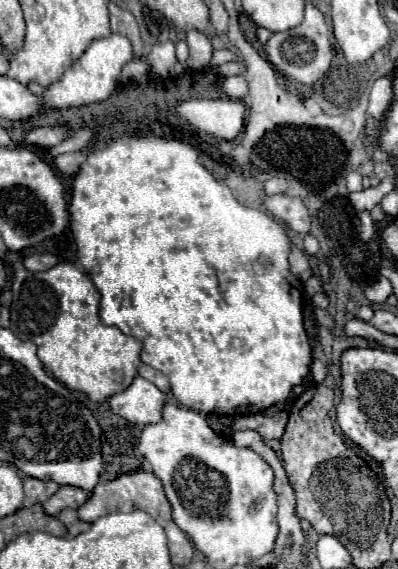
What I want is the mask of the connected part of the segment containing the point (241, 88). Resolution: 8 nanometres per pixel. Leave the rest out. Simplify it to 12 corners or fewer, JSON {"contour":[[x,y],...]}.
{"contour":[[238,75],[225,78],[222,89],[230,98],[248,93],[246,80]]}

